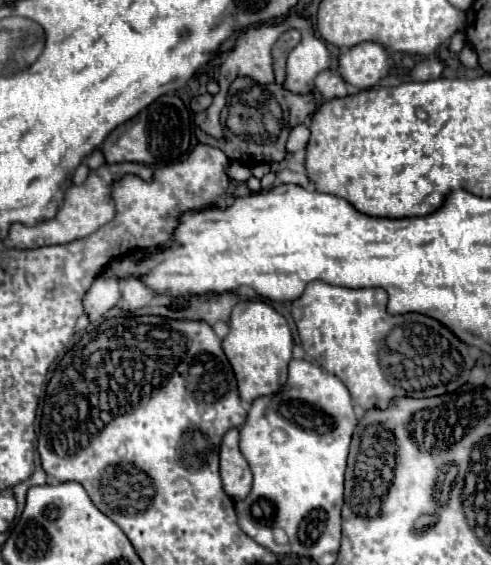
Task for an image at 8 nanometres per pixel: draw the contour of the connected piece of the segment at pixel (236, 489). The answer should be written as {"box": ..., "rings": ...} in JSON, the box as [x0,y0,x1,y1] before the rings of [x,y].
{"box":[219,428,253,500],"rings":[[[231,428],[223,436],[219,458],[221,458],[219,472],[221,472],[225,494],[231,500],[243,500],[251,490],[253,474],[251,474],[247,460],[239,452],[239,430],[237,428]]]}

